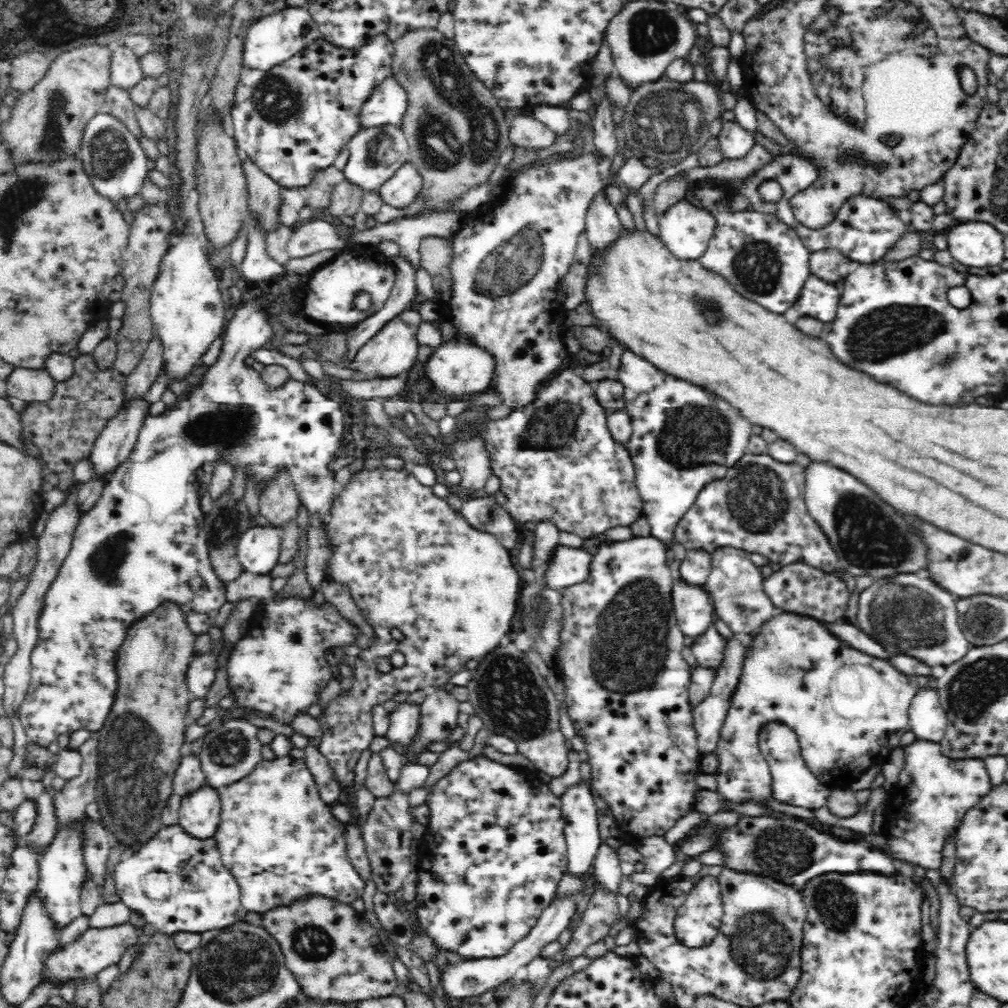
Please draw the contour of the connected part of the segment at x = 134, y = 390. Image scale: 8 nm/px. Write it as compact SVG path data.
M154 333L153 340L148 344L142 356L143 361L132 374L127 375L125 401L142 399L156 384L157 376L165 364L163 352L164 346L161 338Z

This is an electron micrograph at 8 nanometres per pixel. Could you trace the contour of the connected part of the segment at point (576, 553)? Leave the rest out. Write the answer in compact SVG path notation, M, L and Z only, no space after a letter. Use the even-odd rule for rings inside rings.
M558 545L541 583L554 590L563 590L574 584L580 584L588 578L591 562L592 554L582 547Z

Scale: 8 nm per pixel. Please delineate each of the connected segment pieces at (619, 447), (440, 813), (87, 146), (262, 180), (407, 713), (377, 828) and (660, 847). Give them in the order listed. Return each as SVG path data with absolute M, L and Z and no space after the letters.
M565 369L560 370L554 378L551 378L551 382L548 382L548 385L545 385L538 392L538 398L530 405L512 410L507 417L488 422L484 426L484 431L481 432L484 434L483 448L489 454L492 474L496 475L500 481L498 492L501 492L506 497L506 508L517 522L539 523L550 521L558 527L560 532L572 532L572 534L576 534L580 538L590 539L606 534L607 530L617 526L629 527L636 519L643 516L643 500L635 483L636 471L632 463L632 456L629 454L626 445L616 442L616 439L612 436L607 425L607 413L608 411L598 403L598 397L596 397L596 393L590 387L589 382L582 378L578 371Z
M484 754L473 759L462 761L454 767L448 776L444 776L429 790L428 808L430 821L427 832L419 844L425 856L422 860L424 870L418 872L418 883L415 887L416 916L421 928L436 948L448 953L456 953L462 960L476 960L479 958L498 958L512 950L514 944L526 939L536 926L542 911L557 896L558 884L567 872L567 841L565 840L565 821L561 812L561 798L550 790L549 786L542 784L536 774L526 771L524 780L522 774L512 770L511 766L491 760Z
M105 110L96 113L84 126L83 140L73 156L82 163L95 189L115 203L138 194L142 190L144 178L149 174L149 159L142 151L138 139L119 118Z
M250 160L244 162L243 171L247 180L248 214L262 235L267 236L282 225L279 220L282 187Z
M413 702L400 703L390 713L390 726L386 738L406 745L418 733L421 706Z
M398 790L390 796L376 797L363 827L363 840L371 863L372 881L376 889L390 895L402 889L407 876L413 871L410 865L411 845L416 842L414 828L415 818L411 815L412 807L407 794Z
M660 836L638 840L634 847L642 853L645 868L642 873L632 874L632 881L648 888L654 886L661 879L662 873L674 865L680 857L677 849L667 844Z

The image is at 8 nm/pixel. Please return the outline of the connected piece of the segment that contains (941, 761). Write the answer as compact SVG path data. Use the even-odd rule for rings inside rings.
M916 739L903 747L905 765L899 780L886 792L884 830L888 838L887 854L927 870L938 869L943 849L958 822L964 819L985 794L994 787L983 759L951 759L942 754L939 743Z

